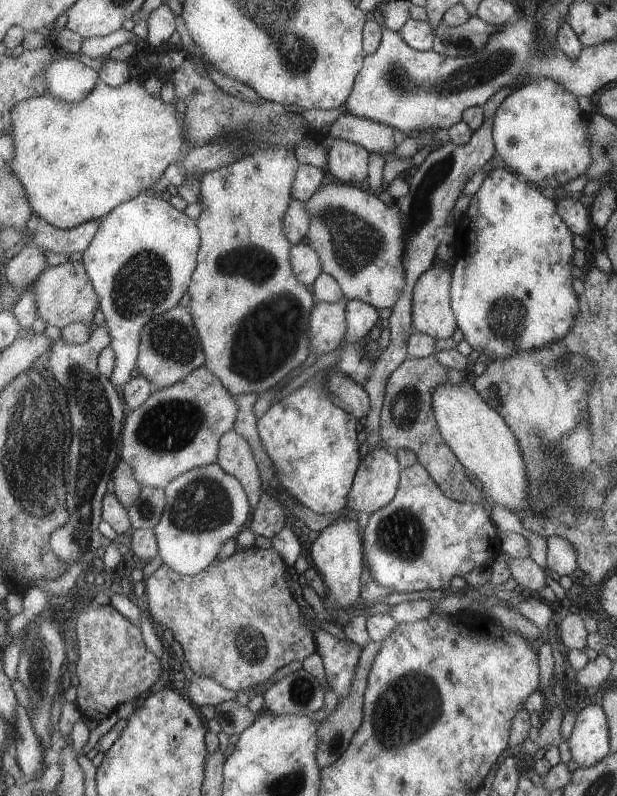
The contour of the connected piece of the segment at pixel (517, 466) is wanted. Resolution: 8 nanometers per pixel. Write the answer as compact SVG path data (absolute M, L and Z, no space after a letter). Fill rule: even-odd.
M441 384L431 396L439 434L456 458L481 481L483 493L495 505L511 513L526 509L528 504L526 470L514 432L493 407L489 406L471 384Z

